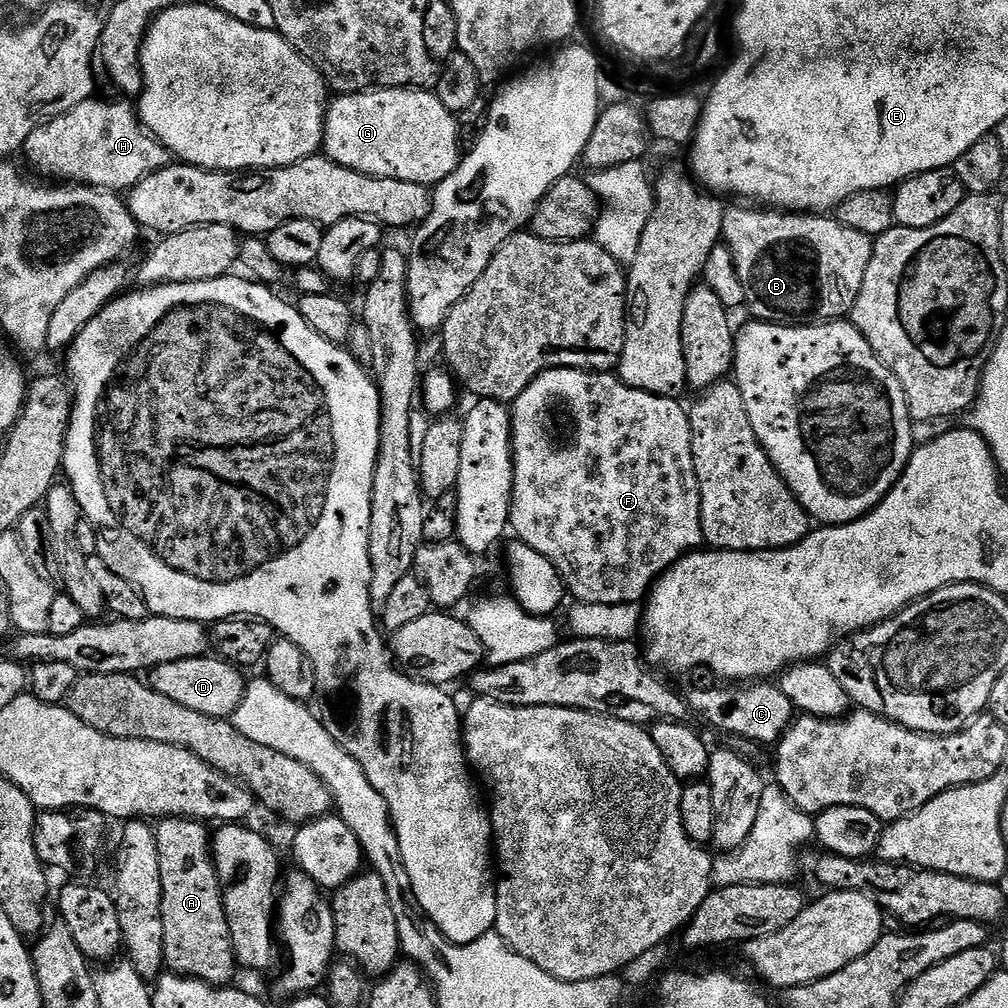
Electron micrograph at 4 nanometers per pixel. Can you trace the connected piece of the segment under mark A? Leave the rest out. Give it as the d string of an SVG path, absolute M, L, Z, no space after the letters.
M164 818L155 825L162 870L163 963L169 964L173 973L212 982L220 972L216 943L228 928L229 913L212 860L210 832L204 828L195 818Z

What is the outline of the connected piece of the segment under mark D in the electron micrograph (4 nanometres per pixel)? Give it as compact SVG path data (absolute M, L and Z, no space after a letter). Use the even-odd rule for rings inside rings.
M211 655L199 656L182 662L166 662L166 666L151 669L150 687L158 694L166 694L166 698L174 698L174 702L186 706L186 710L223 720L235 717L236 709L245 703L243 675L245 673L237 665L226 660Z

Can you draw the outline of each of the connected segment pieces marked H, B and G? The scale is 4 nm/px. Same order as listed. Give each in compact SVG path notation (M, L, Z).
M99 98L78 102L78 106L74 106L70 111L63 112L61 116L53 116L47 122L41 123L40 127L34 130L34 134L30 134L30 138L26 138L22 152L23 155L28 155L29 162L44 176L57 176L57 178L60 179L57 181L83 184L89 188L110 188L113 190L131 190L135 184L142 182L142 178L146 178L151 172L159 171L160 168L168 167L170 163L170 153L162 147L160 141L151 135L148 129L140 123L139 111L137 111L133 105L131 108L124 100L99 100Z
M744 206L748 208L731 208L729 207L724 213L724 221L722 222L722 240L723 243L730 250L730 254L734 258L734 266L738 270L738 278L742 282L742 290L744 291L744 303L746 305L747 311L752 311L757 321L767 322L770 324L786 324L789 326L799 325L801 322L840 322L845 319L851 313L854 302L858 298L858 294L862 290L862 282L866 278L866 266L870 266L870 258L872 257L872 245L874 243L873 237L862 234L858 230L850 230L846 226L842 226L839 220L835 218L829 218L824 214L793 214L787 210L761 210L756 206Z
M376 88L367 93L368 101L355 100L348 96L345 100L333 99L327 105L324 118L323 155L364 176L383 180L401 180L425 186L435 186L443 182L462 159L462 141L458 120L453 113L442 106L442 102L432 90L409 90L408 88Z

